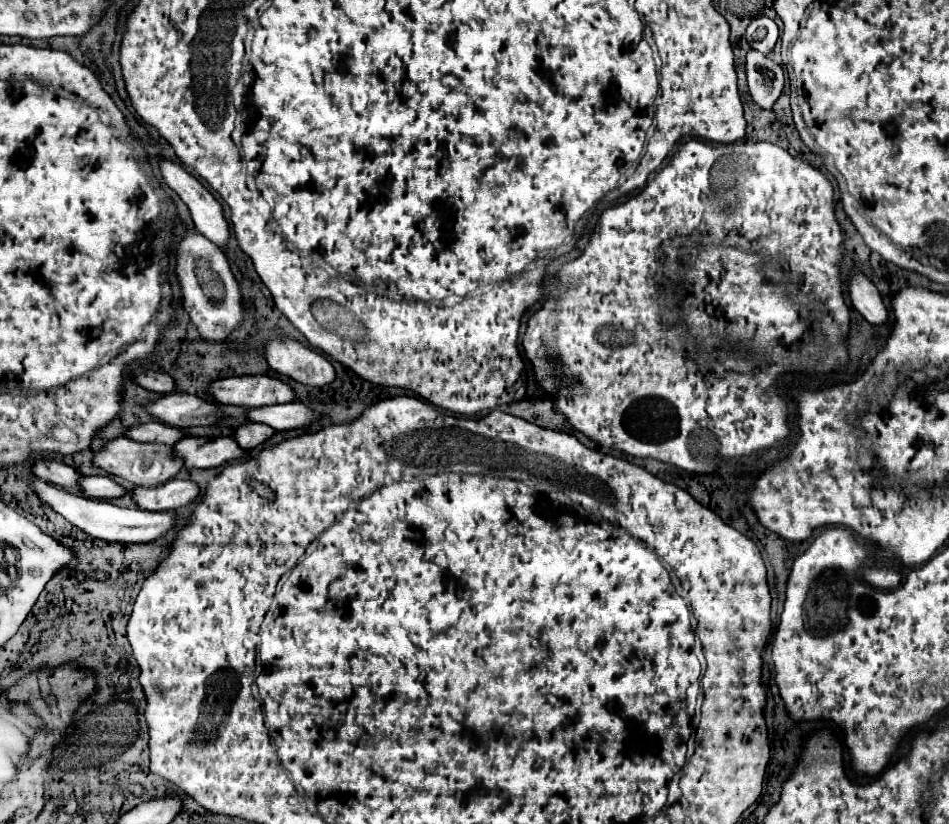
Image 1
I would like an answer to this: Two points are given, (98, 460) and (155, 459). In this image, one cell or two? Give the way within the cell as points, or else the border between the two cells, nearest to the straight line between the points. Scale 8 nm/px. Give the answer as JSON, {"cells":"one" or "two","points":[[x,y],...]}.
{"cells":"one","points":[[127,457]]}

